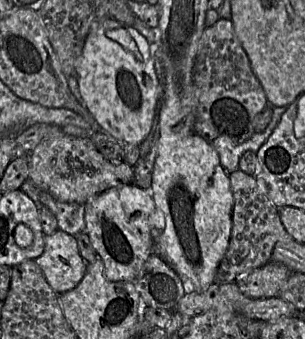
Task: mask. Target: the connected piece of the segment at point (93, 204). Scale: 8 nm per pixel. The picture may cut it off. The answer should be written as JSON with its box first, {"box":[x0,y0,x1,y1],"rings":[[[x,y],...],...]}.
{"box":[85,184,155,281],"rings":[[[135,184],[112,187],[85,203],[85,231],[93,248],[104,263],[104,274],[109,281],[134,281],[146,260],[154,253],[155,245],[151,233],[153,211],[154,201],[151,192]]]}

